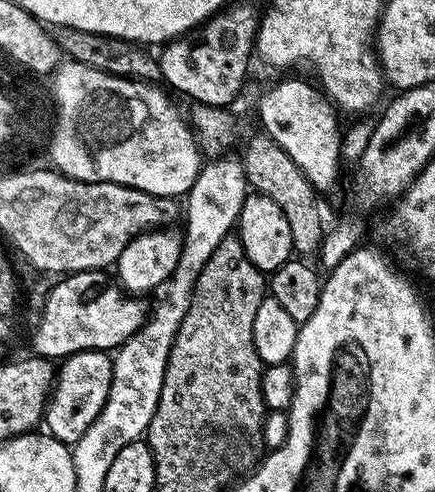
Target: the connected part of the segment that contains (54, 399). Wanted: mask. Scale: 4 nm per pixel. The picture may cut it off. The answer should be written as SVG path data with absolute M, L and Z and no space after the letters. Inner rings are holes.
M81 350L61 359L56 370L54 389L46 400L44 415L45 429L56 440L68 447L73 447L84 432L88 432L88 424L100 416L100 408L104 408L104 400L108 400L108 388L112 388L112 368L114 359L104 350Z

